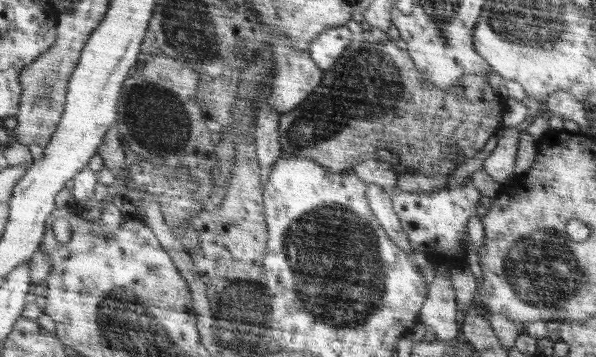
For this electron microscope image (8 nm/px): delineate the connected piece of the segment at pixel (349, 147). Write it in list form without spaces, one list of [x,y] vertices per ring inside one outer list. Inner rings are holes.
[[[353,39],[351,45],[348,45],[346,52],[340,57],[340,60],[332,67],[332,69],[323,73],[323,81],[312,97],[296,110],[282,114],[279,117],[279,143],[281,148],[281,156],[283,157],[304,157],[305,159],[314,161],[317,165],[328,170],[330,173],[340,173],[351,171],[357,164],[364,160],[374,159],[387,161],[392,166],[392,171],[396,175],[405,173],[423,173],[426,176],[443,175],[451,177],[453,171],[460,165],[460,160],[468,160],[474,158],[487,144],[488,139],[498,131],[498,127],[502,125],[502,103],[500,97],[492,91],[492,87],[488,85],[486,76],[465,76],[449,89],[439,89],[432,86],[418,69],[415,62],[411,59],[408,50],[401,49],[394,43],[358,43],[358,39]],[[449,149],[457,149],[459,153],[454,156],[449,153]]]

